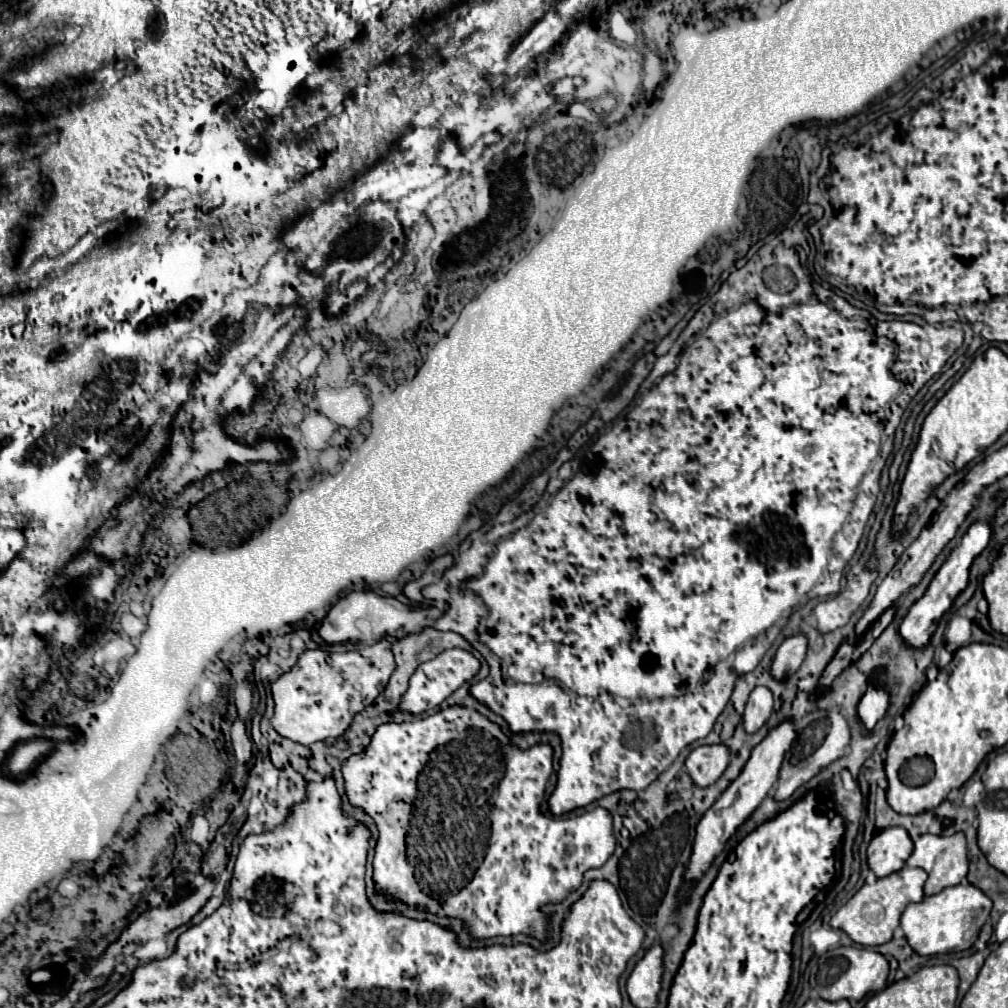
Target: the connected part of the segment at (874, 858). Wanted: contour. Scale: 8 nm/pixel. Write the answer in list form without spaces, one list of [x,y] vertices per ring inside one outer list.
[[[893,826],[879,832],[867,848],[867,864],[877,878],[899,872],[913,852],[913,842],[907,830]]]

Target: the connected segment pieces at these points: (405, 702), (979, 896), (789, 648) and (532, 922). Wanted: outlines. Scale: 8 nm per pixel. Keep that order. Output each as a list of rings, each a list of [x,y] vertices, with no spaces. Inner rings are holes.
[[[451,648],[441,652],[437,658],[419,664],[415,674],[409,680],[409,688],[405,690],[401,702],[399,702],[399,712],[409,712],[409,714],[423,714],[431,708],[437,708],[445,698],[449,698],[459,686],[463,686],[467,680],[471,680],[479,672],[479,660],[459,648]]]
[[[963,882],[941,890],[935,896],[923,898],[923,902],[909,904],[901,914],[901,928],[909,946],[921,956],[935,956],[947,952],[961,952],[975,944],[981,926],[991,912],[991,900],[973,884]]]
[[[803,634],[787,638],[779,646],[779,650],[777,650],[775,658],[773,658],[771,676],[779,678],[779,682],[783,682],[791,674],[795,674],[795,670],[801,666],[803,658],[805,658],[805,650],[807,650],[807,640],[805,640]]]
[[[451,706],[451,708],[447,708],[447,710],[441,710],[441,712],[437,712],[437,714],[431,714],[431,716],[427,716],[427,718],[421,718],[421,720],[415,720],[415,722],[403,722],[403,724],[383,724],[383,726],[379,726],[379,728],[377,728],[377,732],[375,732],[375,734],[373,734],[373,740],[371,740],[371,744],[369,744],[369,746],[367,746],[367,748],[365,748],[365,752],[363,752],[363,754],[361,754],[361,756],[351,756],[351,758],[349,758],[349,760],[347,760],[347,762],[345,762],[345,764],[343,764],[343,778],[345,778],[345,790],[347,790],[347,796],[349,796],[349,802],[351,802],[351,804],[355,804],[355,806],[361,806],[361,808],[365,808],[365,812],[369,812],[369,814],[371,814],[371,818],[373,818],[373,820],[375,820],[375,822],[377,822],[377,828],[379,828],[379,840],[377,840],[377,848],[375,848],[375,860],[373,860],[373,880],[375,880],[375,886],[377,886],[377,888],[379,888],[379,890],[383,890],[383,892],[389,892],[389,894],[395,894],[395,896],[397,896],[397,898],[399,898],[399,900],[403,900],[403,902],[407,902],[407,904],[425,904],[425,906],[427,906],[427,908],[429,908],[429,910],[431,910],[431,912],[435,912],[435,914],[439,914],[439,916],[449,916],[449,918],[459,918],[459,920],[463,920],[463,922],[465,922],[465,924],[467,924],[467,926],[469,926],[469,930],[471,930],[471,934],[473,934],[473,936],[475,936],[475,938],[493,938],[493,936],[499,936],[499,934],[503,934],[503,936],[511,936],[511,934],[519,934],[519,932],[525,932],[525,934],[529,934],[529,936],[535,936],[535,938],[539,938],[539,940],[545,940],[545,936],[547,936],[547,932],[545,932],[545,926],[547,926],[547,920],[545,920],[545,916],[543,916],[543,914],[541,914],[541,912],[539,912],[539,908],[541,908],[541,906],[543,906],[543,904],[549,904],[549,902],[561,902],[561,900],[563,900],[563,898],[565,898],[565,896],[567,896],[567,892],[571,892],[571,890],[575,890],[575,888],[577,888],[577,886],[579,886],[579,884],[581,884],[581,878],[583,878],[583,872],[585,872],[585,870],[587,870],[587,868],[593,868],[593,866],[601,866],[601,864],[605,864],[605,860],[607,860],[607,858],[609,858],[609,856],[611,856],[611,854],[613,854],[613,848],[615,848],[615,838],[613,838],[613,826],[611,826],[611,814],[609,814],[609,812],[607,812],[607,810],[605,810],[605,808],[595,808],[595,810],[591,810],[591,812],[585,812],[585,814],[581,814],[581,816],[573,816],[573,818],[555,818],[555,816],[545,816],[545,814],[541,814],[541,810],[539,810],[539,808],[541,808],[541,800],[543,800],[543,784],[545,784],[545,782],[547,782],[547,780],[549,780],[549,774],[551,774],[551,770],[553,770],[553,750],[551,750],[551,748],[549,748],[549,746],[545,746],[545,744],[539,744],[539,746],[535,746],[535,748],[531,748],[531,750],[527,750],[527,752],[519,752],[519,750],[515,750],[515,748],[513,748],[513,746],[509,746],[509,740],[507,740],[507,736],[505,736],[505,734],[503,734],[503,732],[501,732],[501,728],[499,728],[499,726],[497,726],[497,724],[493,724],[493,722],[489,722],[489,720],[487,720],[487,718],[485,718],[485,716],[481,716],[481,714],[479,714],[479,712],[475,712],[475,710],[469,710],[469,708],[459,708],[459,706]],[[413,830],[415,830],[415,832],[417,832],[417,836],[413,836],[413,834],[411,834],[411,832],[413,832]],[[409,836],[413,836],[413,838],[417,838],[417,856],[415,856],[415,860],[413,860],[413,862],[415,862],[415,864],[413,864],[413,862],[411,862],[411,858],[409,858],[409,856],[407,856],[407,848],[409,848],[409,846],[407,846],[407,838],[409,838]]]

